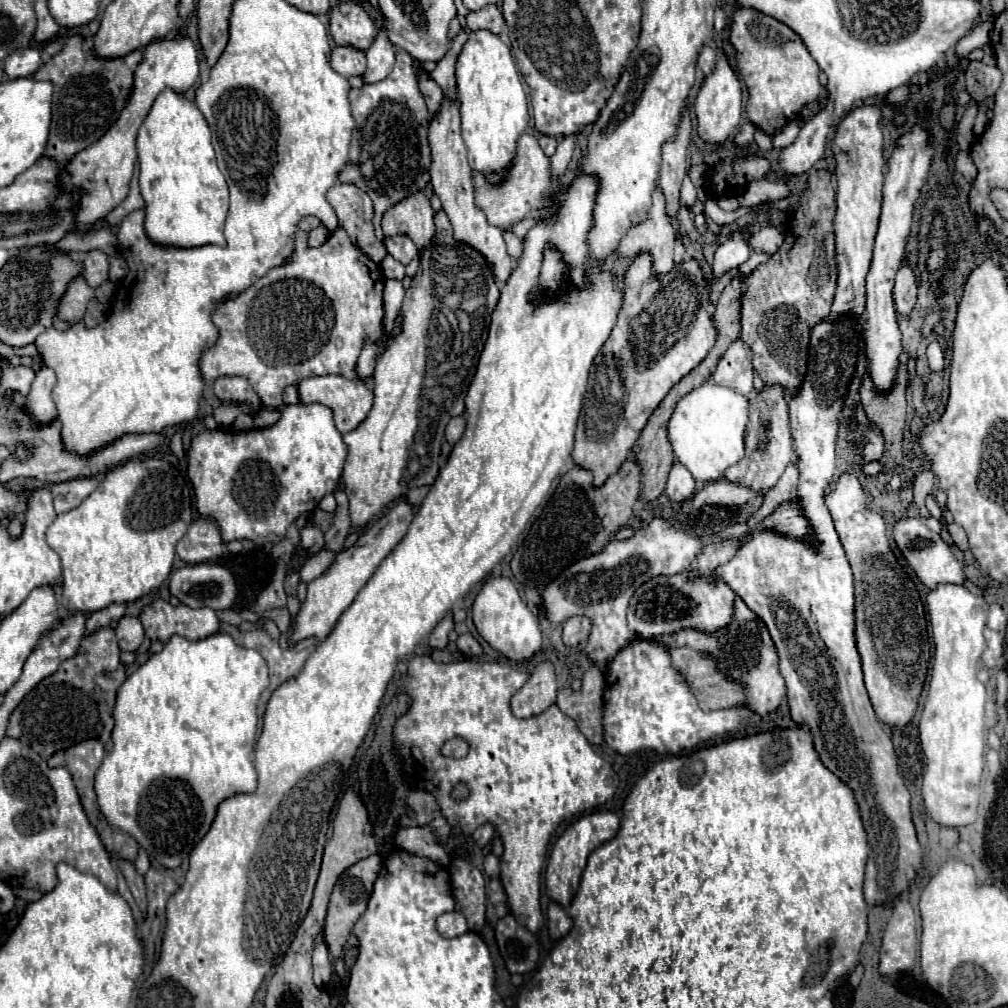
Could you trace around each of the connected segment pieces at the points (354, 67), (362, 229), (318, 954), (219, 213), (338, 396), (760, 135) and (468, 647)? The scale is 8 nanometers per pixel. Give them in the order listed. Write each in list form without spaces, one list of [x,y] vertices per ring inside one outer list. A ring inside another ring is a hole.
[[[335,47],[331,51],[331,67],[345,77],[363,75],[367,67],[365,53],[355,47]]]
[[[335,183],[329,193],[327,201],[337,213],[339,227],[343,227],[351,241],[375,263],[381,263],[387,249],[381,241],[375,239],[373,233],[373,201],[369,195],[355,185]]]
[[[319,943],[313,949],[313,969],[315,969],[315,977],[313,977],[315,985],[327,985],[333,974],[333,965],[325,943]]]
[[[171,89],[163,91],[149,115],[145,117],[139,137],[137,137],[137,159],[139,159],[139,189],[145,201],[145,233],[159,247],[201,247],[201,245],[219,245],[225,247],[223,223],[227,217],[229,191],[225,179],[215,163],[215,151],[211,145],[211,129],[193,101],[187,101],[183,95],[173,93]]]
[[[325,375],[325,377],[309,377],[297,383],[299,395],[303,403],[323,403],[333,409],[335,425],[341,433],[353,431],[371,411],[373,407],[373,391],[361,379],[345,379],[341,375]]]
[[[756,128],[754,134],[755,142],[759,148],[759,151],[765,153],[767,151],[773,150],[772,140],[773,137],[763,133],[760,129]]]
[[[465,633],[465,635],[459,635],[455,643],[457,643],[459,651],[461,651],[461,653],[465,653],[467,657],[477,657],[477,655],[481,655],[481,653],[483,653],[481,645],[477,643],[477,639],[475,639],[473,635],[469,635],[469,633]]]

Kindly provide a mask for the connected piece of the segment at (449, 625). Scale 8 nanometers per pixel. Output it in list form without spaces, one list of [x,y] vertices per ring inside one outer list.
[[[451,613],[433,629],[433,633],[429,635],[427,643],[429,647],[433,649],[443,649],[447,645],[447,633],[453,629],[453,619],[451,619]]]

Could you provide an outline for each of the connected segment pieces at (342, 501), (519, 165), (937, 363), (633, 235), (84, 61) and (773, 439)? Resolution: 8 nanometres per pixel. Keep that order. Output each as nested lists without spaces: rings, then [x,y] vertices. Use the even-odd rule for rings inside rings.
[[[335,489],[335,499],[337,499],[337,509],[335,509],[335,521],[331,525],[331,529],[325,533],[325,549],[327,551],[341,551],[343,549],[343,543],[345,543],[345,537],[349,533],[349,501],[347,501],[347,495],[343,489]]]
[[[523,133],[519,139],[519,147],[517,147],[517,161],[513,163],[513,167],[509,169],[509,173],[501,185],[491,185],[477,171],[473,171],[473,181],[475,181],[475,189],[477,189],[477,205],[481,209],[485,209],[487,221],[501,229],[509,229],[517,221],[521,221],[527,215],[531,215],[533,211],[537,211],[539,205],[543,203],[543,197],[549,189],[549,157],[543,153],[543,149],[539,147],[539,143],[533,135]]]
[[[931,343],[931,345],[927,347],[927,359],[929,359],[931,373],[943,371],[943,349],[941,349],[939,343]]]
[[[657,189],[653,193],[653,207],[649,209],[647,221],[633,225],[623,237],[617,253],[619,257],[635,257],[649,253],[653,257],[653,275],[665,275],[673,269],[673,245],[675,233],[665,217],[665,197]]]
[[[81,35],[69,37],[63,49],[45,65],[41,65],[33,75],[33,79],[37,81],[51,81],[55,85],[53,125],[49,131],[49,145],[45,155],[65,163],[73,155],[95,143],[101,135],[105,135],[105,131],[117,121],[119,111],[129,99],[129,93],[133,89],[133,73],[141,59],[141,49],[135,49],[123,57],[101,59],[93,49],[85,47],[85,39]]]
[[[763,385],[759,393],[749,403],[749,423],[745,427],[745,457],[741,463],[727,469],[725,479],[749,487],[755,495],[765,495],[771,491],[779,477],[783,475],[785,467],[793,459],[793,437],[789,427],[789,407],[781,385]]]

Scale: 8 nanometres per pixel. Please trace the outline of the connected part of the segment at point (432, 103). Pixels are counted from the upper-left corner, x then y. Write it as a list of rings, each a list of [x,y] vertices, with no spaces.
[[[413,59],[413,67],[415,67],[415,71],[417,71],[417,85],[419,85],[419,91],[421,91],[423,99],[425,99],[425,103],[427,103],[427,107],[429,107],[429,113],[435,115],[437,109],[439,109],[439,105],[441,105],[443,91],[441,91],[441,87],[423,71],[423,67],[421,67],[419,61]]]

